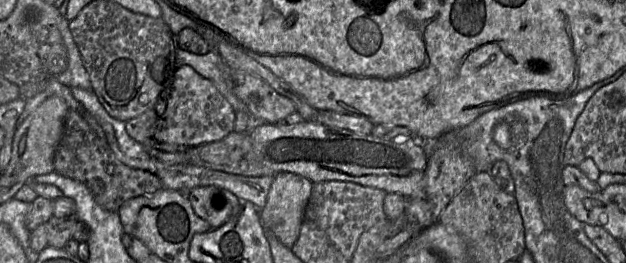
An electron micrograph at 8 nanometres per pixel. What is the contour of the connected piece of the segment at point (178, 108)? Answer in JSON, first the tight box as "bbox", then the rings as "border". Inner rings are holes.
{"bbox":[153,67,236,147],"border":[[[192,67],[176,69],[171,84],[165,88],[167,107],[159,117],[153,139],[168,144],[196,147],[221,141],[235,132],[236,115],[231,104],[208,79]]]}

